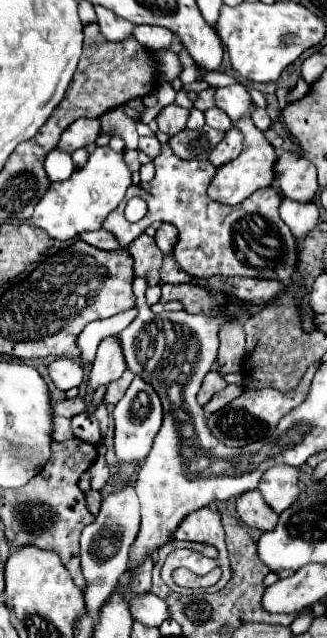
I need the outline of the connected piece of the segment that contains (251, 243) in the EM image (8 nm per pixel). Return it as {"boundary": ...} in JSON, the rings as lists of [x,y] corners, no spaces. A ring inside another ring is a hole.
{"boundary":[[[162,144],[162,152],[154,158],[156,176],[148,184],[130,186],[122,204],[104,220],[104,228],[118,238],[118,232],[134,232],[134,224],[124,218],[124,206],[130,198],[142,196],[148,202],[146,218],[162,220],[178,228],[174,256],[182,270],[194,278],[240,276],[260,280],[292,282],[298,266],[296,238],[278,216],[280,194],[274,188],[258,190],[240,206],[224,206],[210,200],[207,187],[216,168],[209,160],[182,160],[172,154],[170,144]]]}

